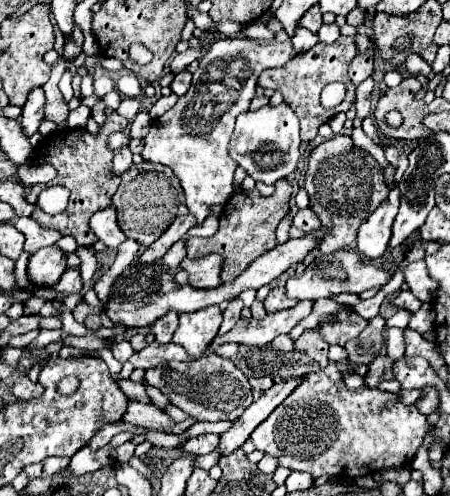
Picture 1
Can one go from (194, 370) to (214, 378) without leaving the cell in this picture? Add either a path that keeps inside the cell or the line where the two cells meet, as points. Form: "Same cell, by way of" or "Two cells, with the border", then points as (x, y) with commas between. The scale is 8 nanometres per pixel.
Same cell, by way of (204, 375)

